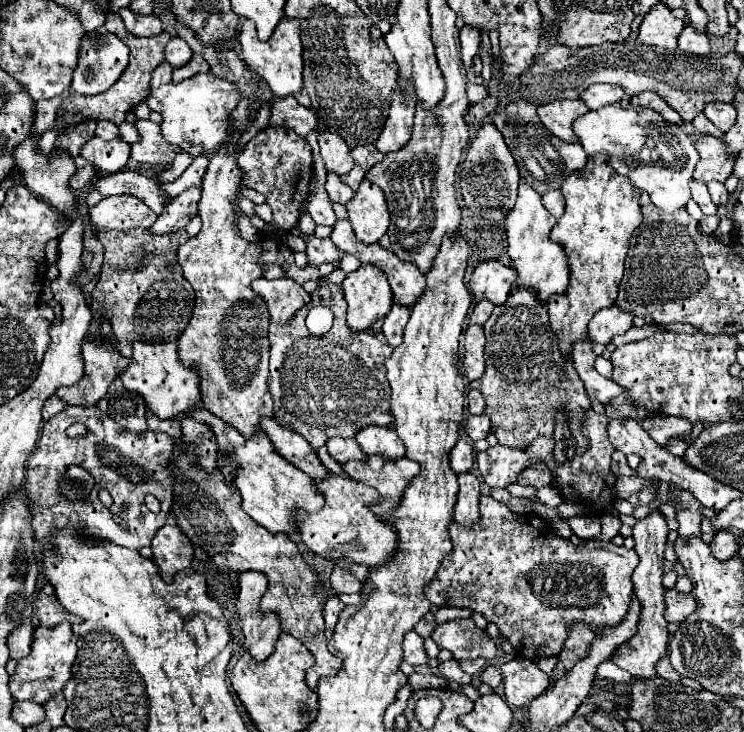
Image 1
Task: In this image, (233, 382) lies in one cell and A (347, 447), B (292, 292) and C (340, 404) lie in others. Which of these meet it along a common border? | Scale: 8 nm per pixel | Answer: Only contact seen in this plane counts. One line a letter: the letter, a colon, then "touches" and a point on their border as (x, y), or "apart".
A: apart
B: touches (262, 296)
C: touches (269, 371)

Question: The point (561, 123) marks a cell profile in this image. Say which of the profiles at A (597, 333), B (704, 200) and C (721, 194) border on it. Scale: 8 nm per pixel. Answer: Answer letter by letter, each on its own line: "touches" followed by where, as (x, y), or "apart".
A: apart
B: apart
C: apart

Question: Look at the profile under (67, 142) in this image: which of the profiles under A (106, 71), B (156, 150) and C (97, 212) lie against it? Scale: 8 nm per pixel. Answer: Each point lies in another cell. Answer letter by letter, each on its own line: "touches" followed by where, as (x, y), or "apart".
A: apart
B: apart
C: apart

